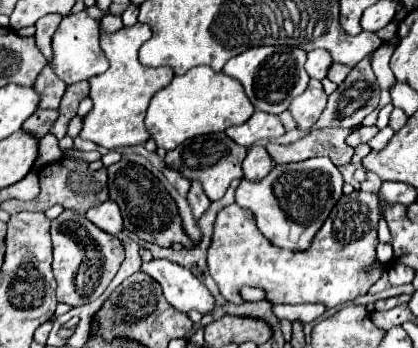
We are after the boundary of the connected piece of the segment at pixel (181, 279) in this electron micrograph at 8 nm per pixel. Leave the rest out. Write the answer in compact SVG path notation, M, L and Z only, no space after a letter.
M151 260L145 262L141 270L161 284L165 300L179 312L199 310L201 314L209 314L215 306L215 300L205 284L179 264L169 260Z

